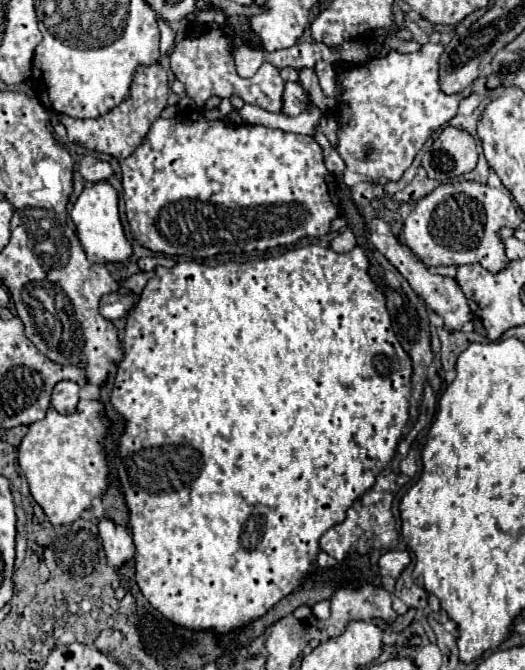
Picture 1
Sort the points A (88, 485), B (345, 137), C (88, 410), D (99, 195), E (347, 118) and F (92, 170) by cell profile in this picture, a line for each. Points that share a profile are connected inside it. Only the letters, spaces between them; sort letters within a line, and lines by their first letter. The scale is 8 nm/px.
A C
B E
D
F

